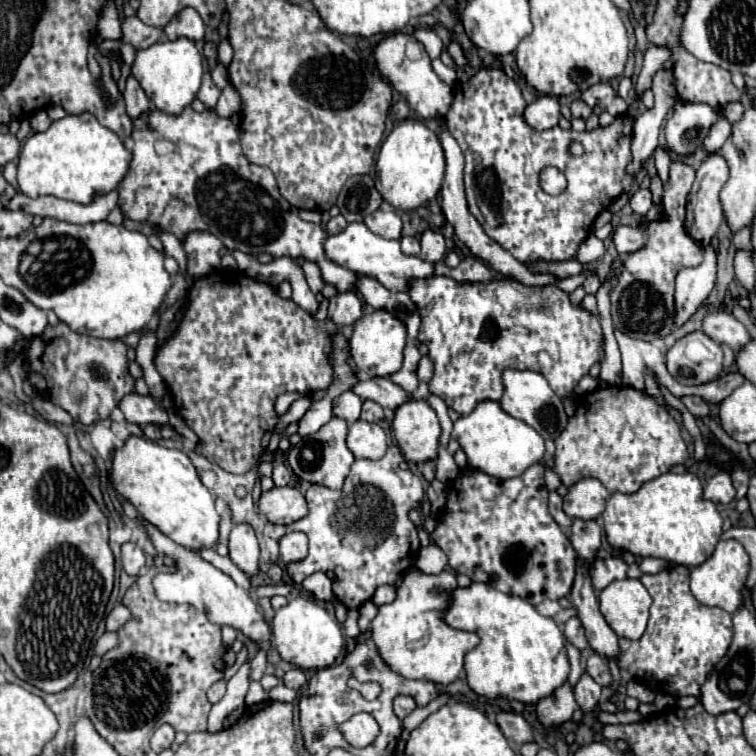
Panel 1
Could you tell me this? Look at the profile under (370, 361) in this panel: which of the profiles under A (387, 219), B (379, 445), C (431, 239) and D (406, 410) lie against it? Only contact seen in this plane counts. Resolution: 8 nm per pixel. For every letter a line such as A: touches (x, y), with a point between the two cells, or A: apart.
A: apart
B: apart
C: apart
D: apart

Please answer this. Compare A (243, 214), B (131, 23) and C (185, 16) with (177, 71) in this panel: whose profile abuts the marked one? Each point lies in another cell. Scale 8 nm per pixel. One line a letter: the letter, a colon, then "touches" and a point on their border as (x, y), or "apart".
A: touches (171, 113)
B: touches (151, 45)
C: touches (184, 37)

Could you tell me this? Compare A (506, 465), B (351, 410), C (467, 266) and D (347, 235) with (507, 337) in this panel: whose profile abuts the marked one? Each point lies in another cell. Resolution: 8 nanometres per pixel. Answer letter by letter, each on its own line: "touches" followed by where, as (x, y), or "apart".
A: touches (478, 404)
B: apart
C: touches (461, 281)
D: touches (416, 277)

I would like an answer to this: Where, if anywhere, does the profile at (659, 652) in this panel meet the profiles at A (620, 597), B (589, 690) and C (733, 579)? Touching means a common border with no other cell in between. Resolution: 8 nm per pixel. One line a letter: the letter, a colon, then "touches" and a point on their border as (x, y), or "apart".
A: touches (649, 613)
B: apart
C: touches (701, 602)

